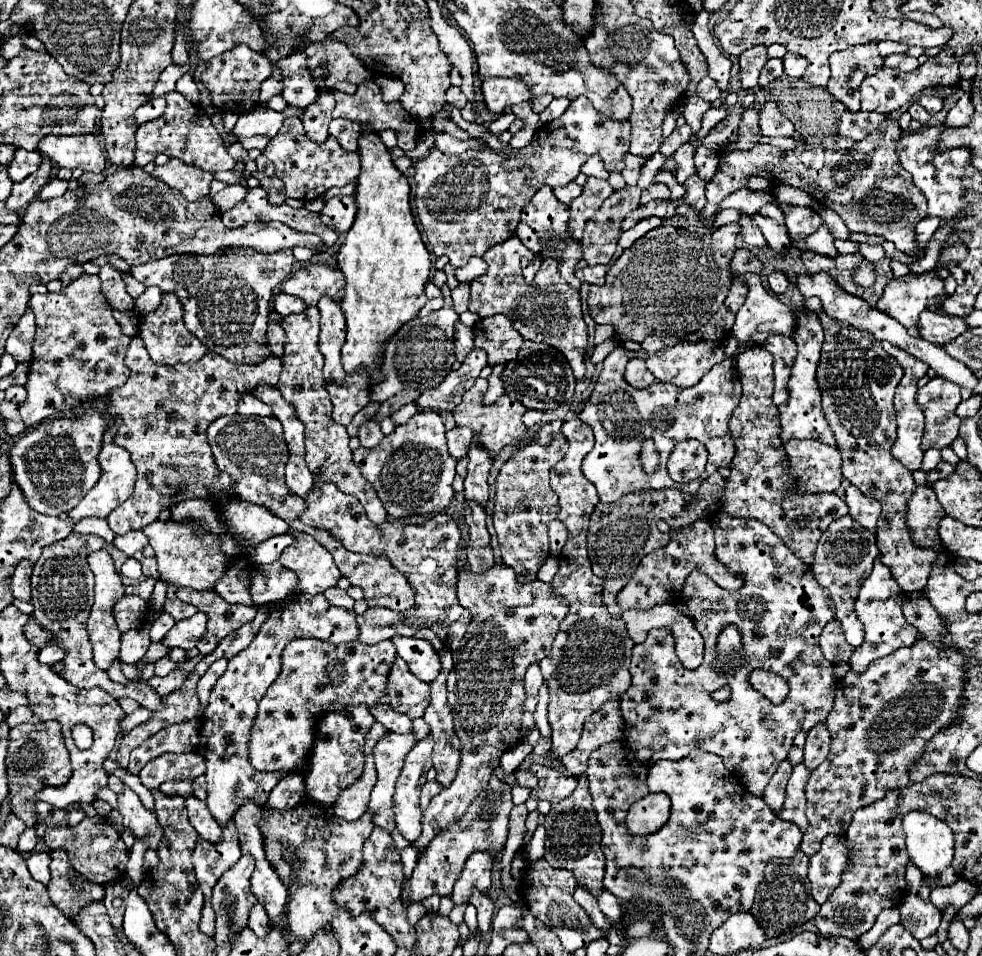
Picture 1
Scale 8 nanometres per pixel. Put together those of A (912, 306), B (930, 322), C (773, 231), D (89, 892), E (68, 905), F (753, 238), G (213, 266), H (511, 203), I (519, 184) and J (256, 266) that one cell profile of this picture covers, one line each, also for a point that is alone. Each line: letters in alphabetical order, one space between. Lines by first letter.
A
B
C
D E
F
G J
H I

